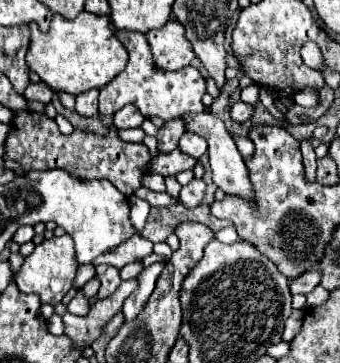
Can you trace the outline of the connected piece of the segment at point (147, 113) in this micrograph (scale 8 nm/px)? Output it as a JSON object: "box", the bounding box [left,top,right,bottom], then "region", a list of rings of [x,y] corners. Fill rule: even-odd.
{"box":[99,30,207,120],"region":[[[115,30],[115,36],[125,46],[125,50],[129,54],[129,62],[119,76],[115,76],[105,88],[101,88],[101,94],[99,94],[99,114],[101,116],[115,114],[125,104],[133,104],[135,108],[139,108],[145,118],[159,116],[163,120],[171,120],[185,112],[203,112],[205,110],[201,98],[205,94],[207,84],[197,68],[185,66],[177,72],[161,72],[159,68],[153,68],[153,58],[149,56],[149,44],[145,44],[143,34],[129,32],[129,30]]]}

